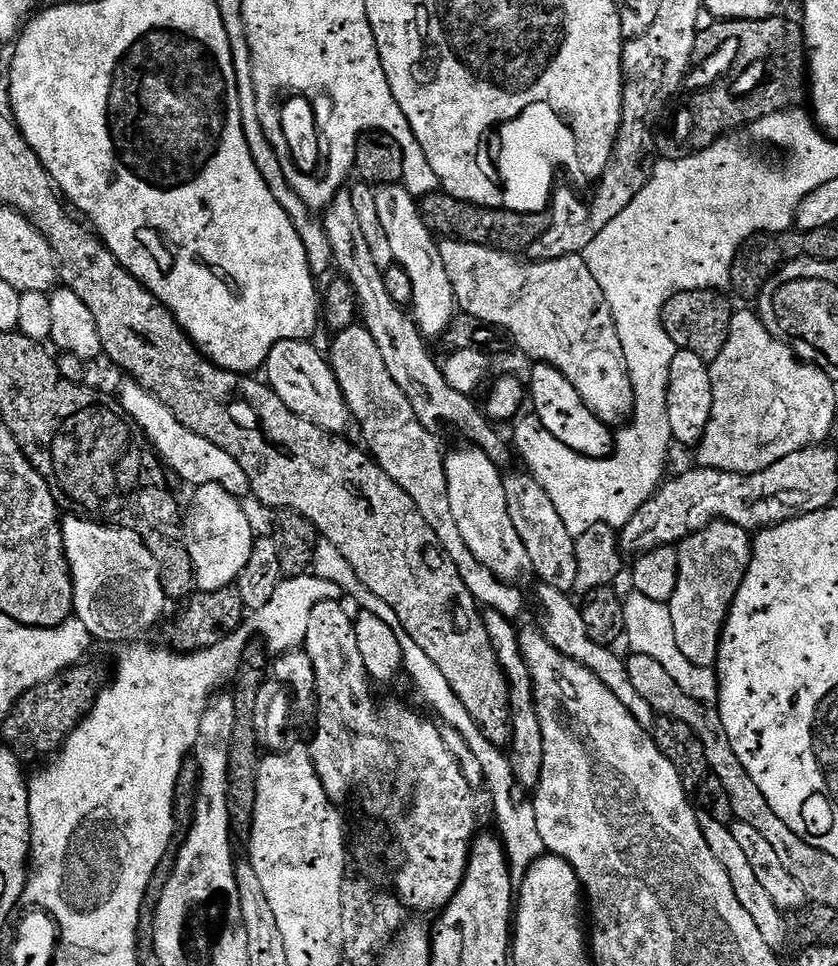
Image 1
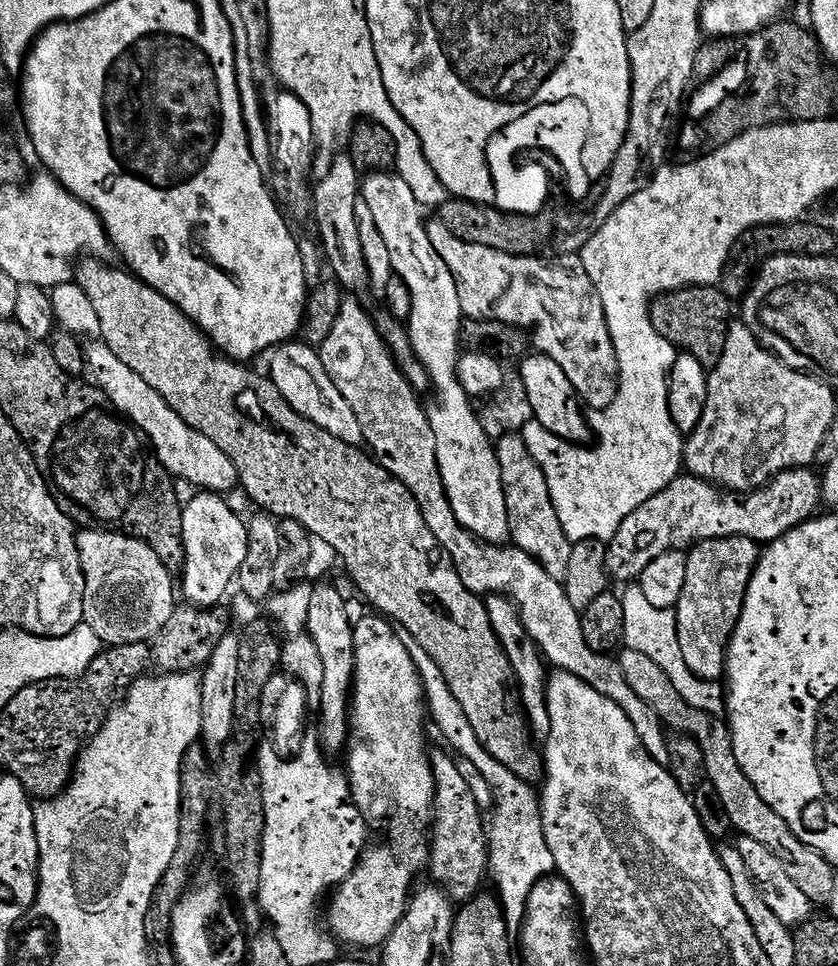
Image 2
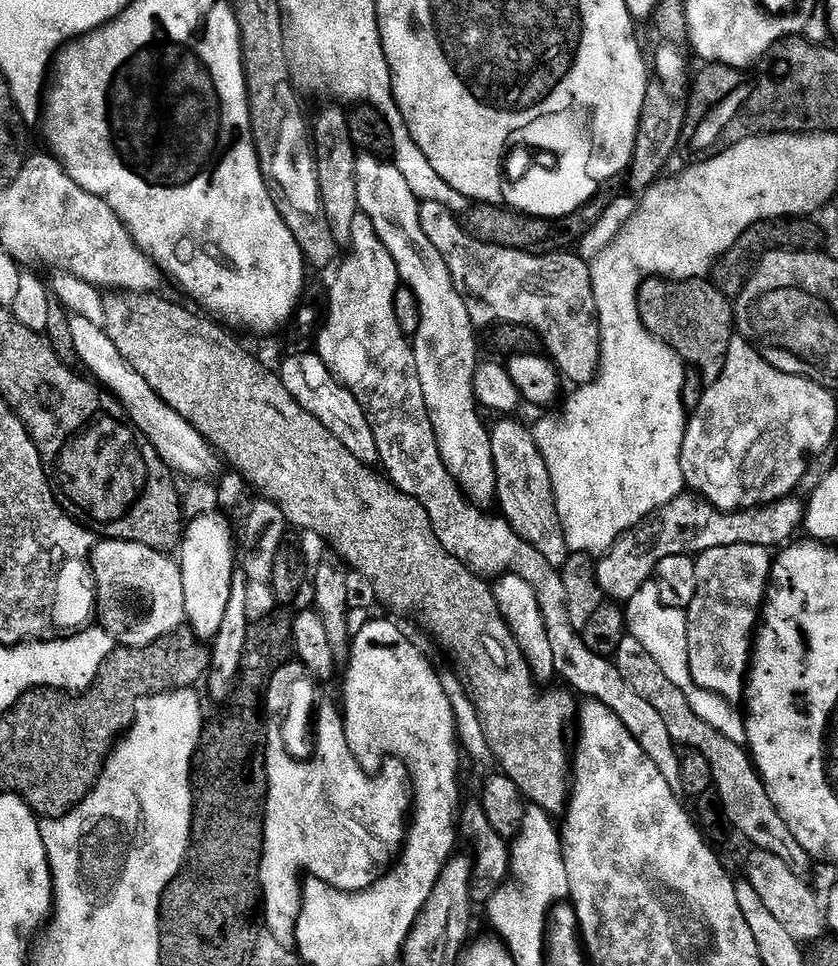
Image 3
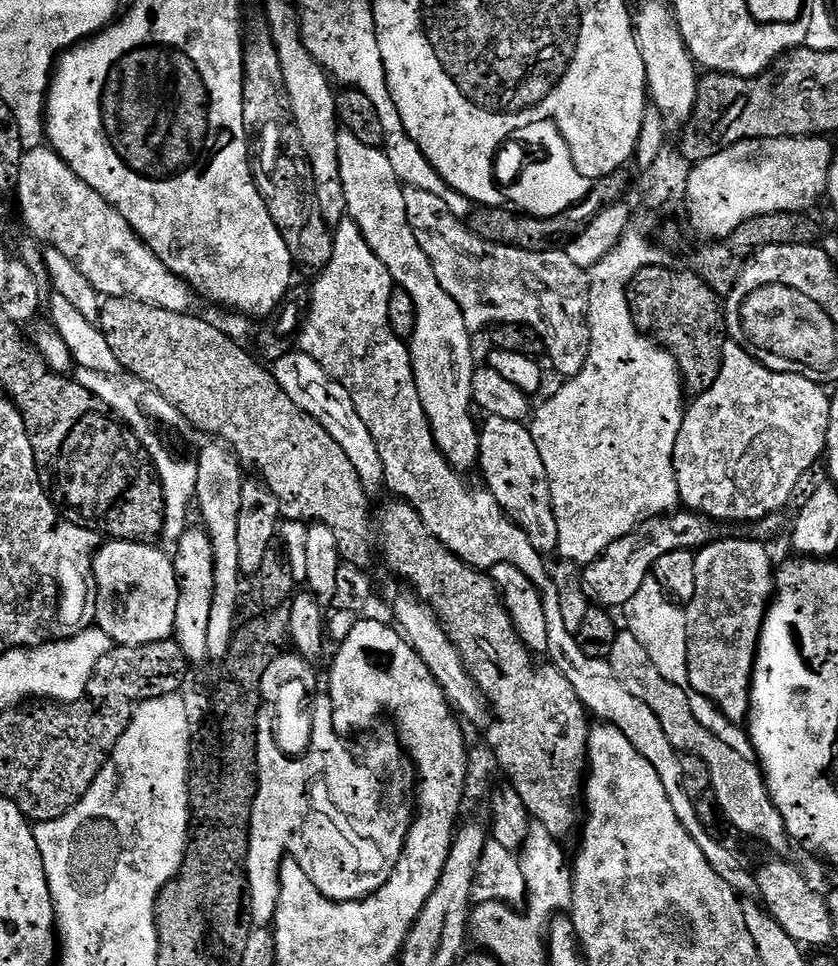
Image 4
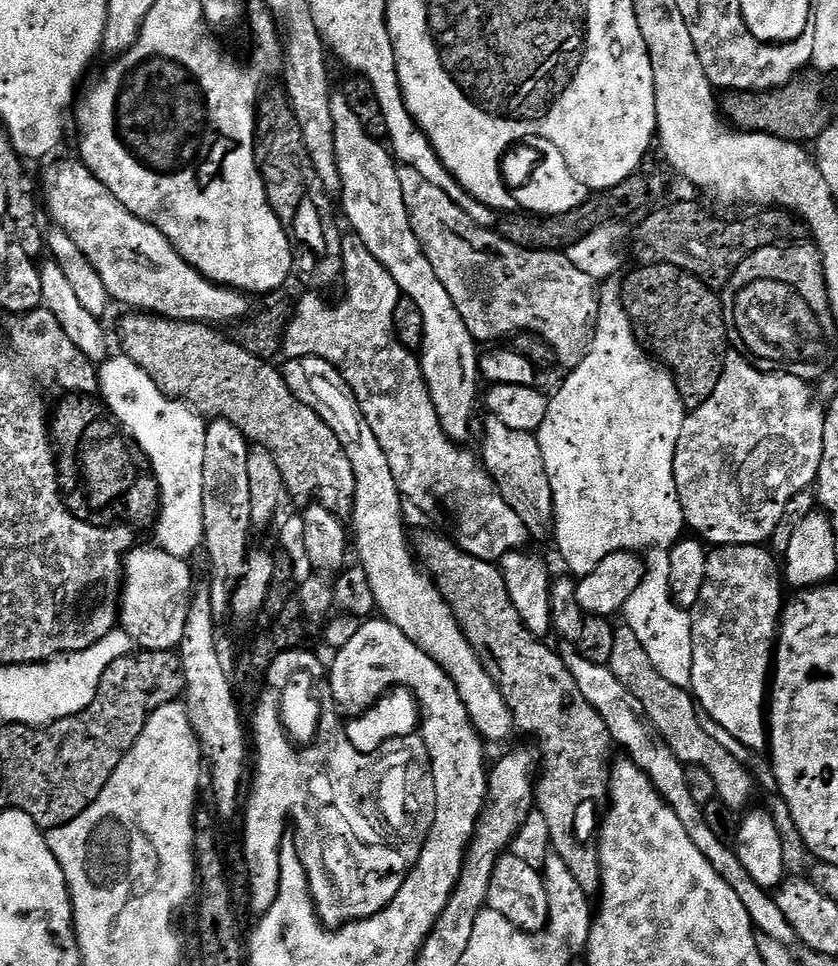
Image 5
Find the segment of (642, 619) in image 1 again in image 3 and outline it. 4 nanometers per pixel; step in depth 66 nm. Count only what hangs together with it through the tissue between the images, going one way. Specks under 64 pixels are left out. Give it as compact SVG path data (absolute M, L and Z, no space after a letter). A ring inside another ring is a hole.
M655 607L645 610L644 624L633 623L631 625L630 635L638 642L642 642L642 646L646 646L650 658L654 658L654 662L658 662L658 666L662 666L666 678L670 678L670 682L674 682L674 686L678 686L678 690L682 690L682 694L686 694L686 702L690 702L690 710L694 710L694 714L698 714L698 718L702 718L702 722L710 722L710 726L714 726L714 730L718 730L718 734L726 734L726 738L730 738L730 742L738 742L741 746L747 745L748 732L745 717L741 713L739 716L736 713L737 709L726 698L722 698L710 690L699 688L690 674L690 650L686 642L688 626L685 613L679 608Z

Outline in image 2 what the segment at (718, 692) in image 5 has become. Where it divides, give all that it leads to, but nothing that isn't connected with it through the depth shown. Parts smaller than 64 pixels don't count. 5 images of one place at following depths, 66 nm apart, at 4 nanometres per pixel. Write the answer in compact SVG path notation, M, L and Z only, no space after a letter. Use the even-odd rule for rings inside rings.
M731 536L704 540L687 553L686 586L682 586L682 598L678 598L674 611L682 659L699 680L719 681L725 675L728 647L740 621L746 590L760 561L761 551L757 541Z

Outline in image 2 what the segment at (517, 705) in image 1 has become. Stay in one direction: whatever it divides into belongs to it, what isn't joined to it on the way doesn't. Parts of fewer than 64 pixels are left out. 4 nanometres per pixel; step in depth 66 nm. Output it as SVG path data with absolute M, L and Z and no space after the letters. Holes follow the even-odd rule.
M493 594L487 597L490 626L494 626L494 634L498 634L498 642L510 658L514 688L518 693L518 703L524 707L524 714L528 717L528 728L537 741L547 741L550 734L550 718L548 717L548 678L549 665L535 642L526 635L524 622L520 617L520 605L515 600L503 595Z

